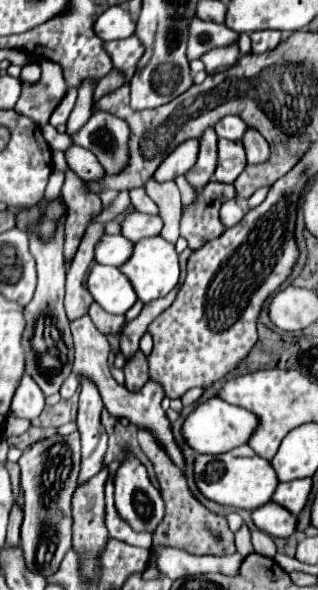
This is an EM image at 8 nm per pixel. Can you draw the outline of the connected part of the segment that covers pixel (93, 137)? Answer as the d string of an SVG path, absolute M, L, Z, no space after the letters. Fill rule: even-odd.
M94 106L88 122L76 134L70 134L72 142L90 150L108 172L118 172L126 164L126 136L124 120Z

